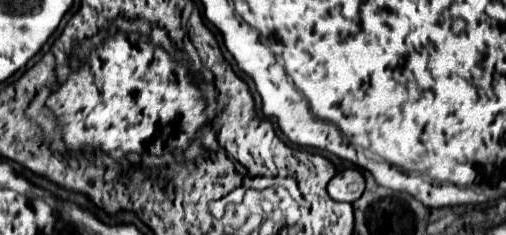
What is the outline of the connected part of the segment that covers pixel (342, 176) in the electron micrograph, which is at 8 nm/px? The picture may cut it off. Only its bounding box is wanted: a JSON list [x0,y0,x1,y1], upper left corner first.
[327,170,365,202]

